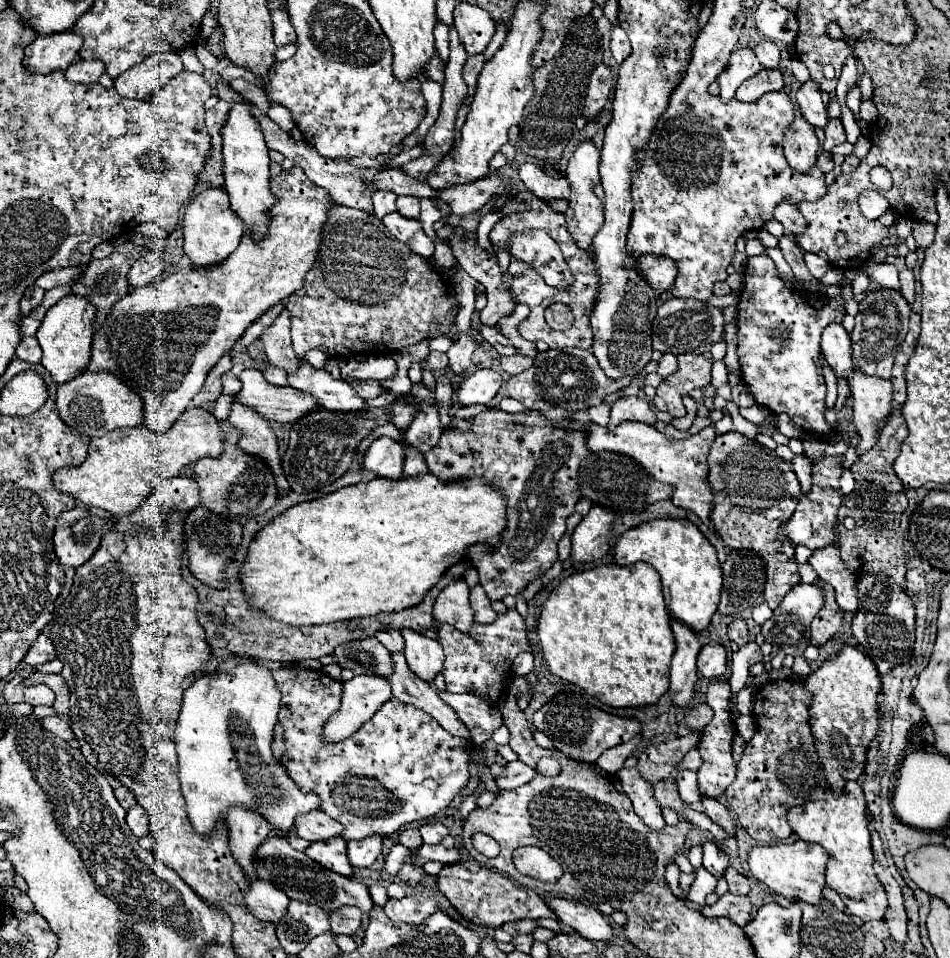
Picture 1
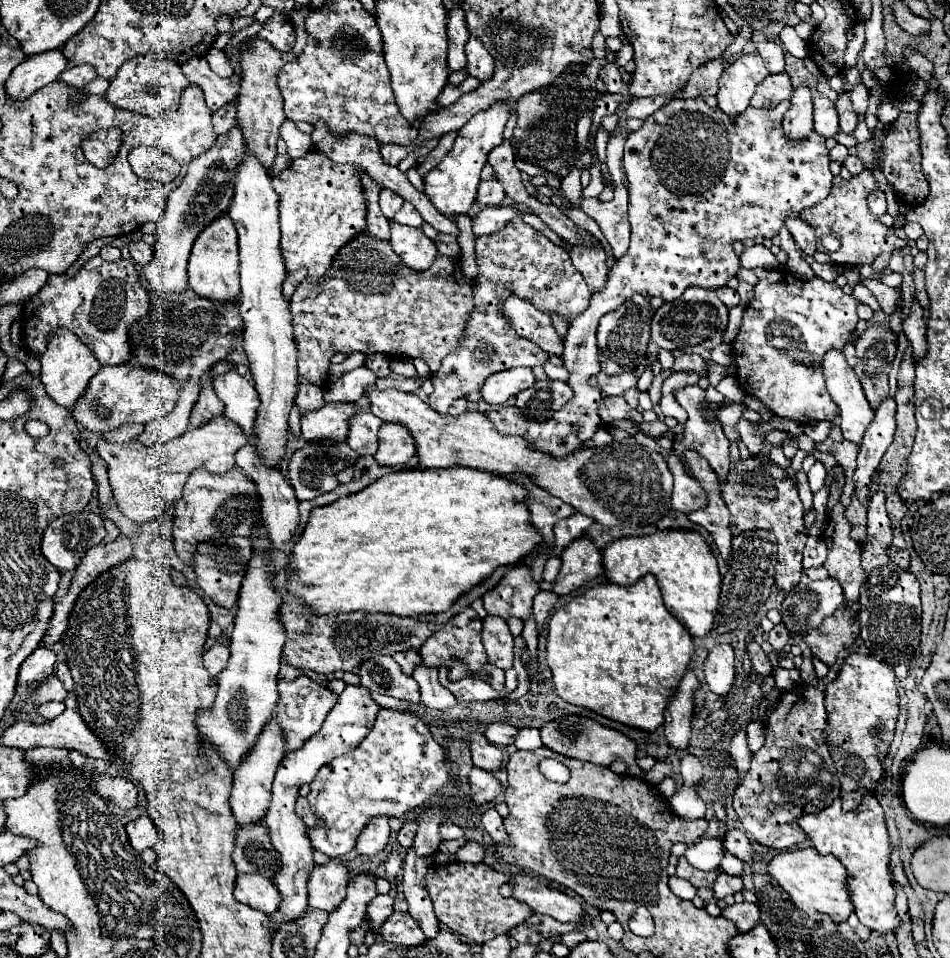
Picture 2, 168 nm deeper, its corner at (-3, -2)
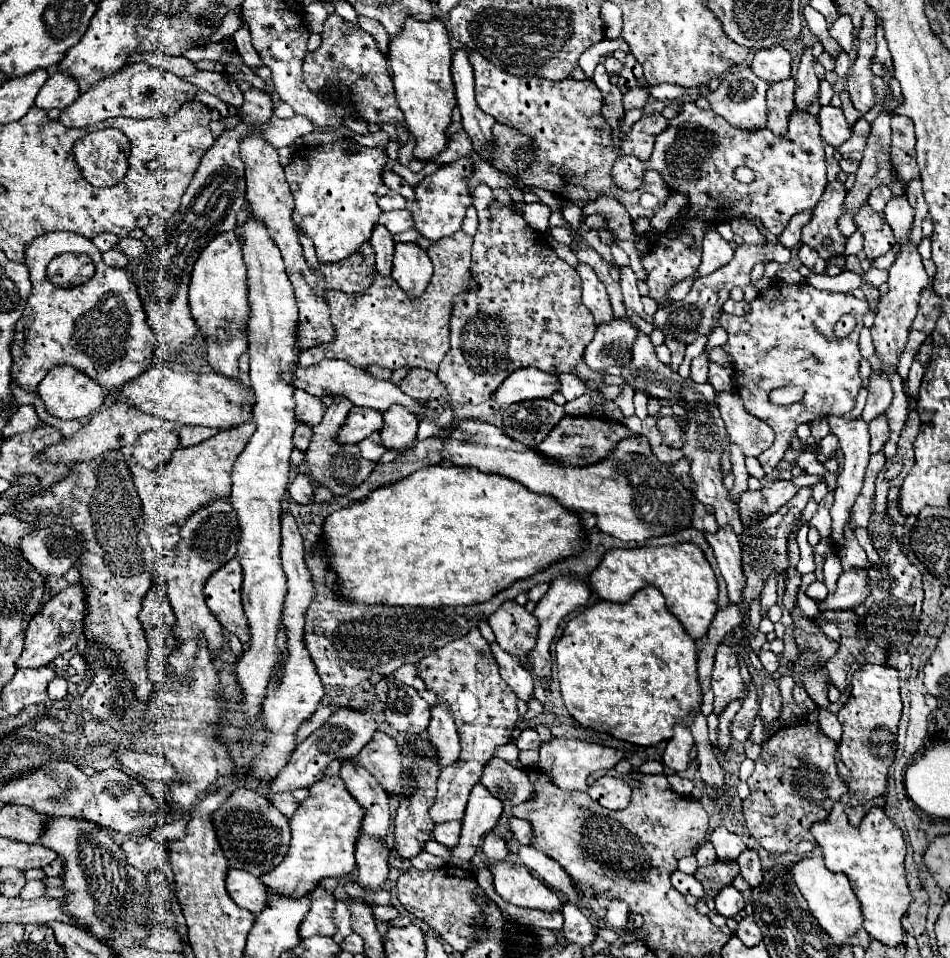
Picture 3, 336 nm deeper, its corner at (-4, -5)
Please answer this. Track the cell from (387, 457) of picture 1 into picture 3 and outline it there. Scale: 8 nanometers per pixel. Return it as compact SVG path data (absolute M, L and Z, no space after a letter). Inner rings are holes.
M393 407L393 411L385 411L381 429L385 449L405 451L413 447L417 437L417 425L417 417L411 411L405 411L405 407Z

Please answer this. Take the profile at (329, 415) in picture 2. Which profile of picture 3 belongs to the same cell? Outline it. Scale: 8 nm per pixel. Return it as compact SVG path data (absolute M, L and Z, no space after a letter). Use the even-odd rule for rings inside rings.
M353 407L347 421L337 433L337 443L359 443L373 431L381 429L381 413L369 411L369 407Z

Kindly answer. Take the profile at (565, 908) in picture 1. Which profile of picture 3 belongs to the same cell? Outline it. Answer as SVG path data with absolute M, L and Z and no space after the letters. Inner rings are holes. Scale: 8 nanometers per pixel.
M497 861L491 865L495 891L509 903L527 909L561 911L561 897L543 881L533 877L525 865L513 861Z

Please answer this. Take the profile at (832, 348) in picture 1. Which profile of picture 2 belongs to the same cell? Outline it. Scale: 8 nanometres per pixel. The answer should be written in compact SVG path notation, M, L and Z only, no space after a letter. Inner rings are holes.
M828 350L824 356L824 376L832 400L840 408L840 430L846 440L860 446L868 424L872 422L872 408L864 396L856 372L846 364L840 350Z

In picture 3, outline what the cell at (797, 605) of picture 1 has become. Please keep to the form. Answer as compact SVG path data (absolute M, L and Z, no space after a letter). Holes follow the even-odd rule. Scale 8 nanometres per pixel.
M843 571L837 581L837 589L829 593L823 601L817 601L817 607L823 611L853 609L861 605L867 595L867 571Z

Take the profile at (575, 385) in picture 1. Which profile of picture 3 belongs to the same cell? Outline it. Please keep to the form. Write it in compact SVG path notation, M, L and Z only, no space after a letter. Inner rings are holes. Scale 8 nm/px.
M531 399L505 409L503 431L523 445L535 447L563 417L563 405L557 405L551 399Z

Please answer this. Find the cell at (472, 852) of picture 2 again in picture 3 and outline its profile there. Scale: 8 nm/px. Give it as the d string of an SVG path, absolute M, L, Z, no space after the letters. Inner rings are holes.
M487 835L487 837L483 839L481 851L487 855L487 859L491 859L491 863L493 863L493 861L501 861L501 859L505 859L505 857L509 855L503 839L497 837L497 835Z

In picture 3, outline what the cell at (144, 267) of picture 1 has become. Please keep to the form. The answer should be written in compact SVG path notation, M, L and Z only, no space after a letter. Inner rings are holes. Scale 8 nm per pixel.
M123 237L119 241L119 249L129 257L129 259L139 259L145 253L145 245L139 239L127 239Z

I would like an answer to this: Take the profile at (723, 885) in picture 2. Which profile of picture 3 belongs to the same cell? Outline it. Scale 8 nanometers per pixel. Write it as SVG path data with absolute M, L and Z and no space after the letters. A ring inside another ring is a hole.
M733 885L723 887L717 897L715 897L715 911L725 915L725 917L733 917L735 913L739 913L745 907L745 899L741 895L739 889L735 889Z

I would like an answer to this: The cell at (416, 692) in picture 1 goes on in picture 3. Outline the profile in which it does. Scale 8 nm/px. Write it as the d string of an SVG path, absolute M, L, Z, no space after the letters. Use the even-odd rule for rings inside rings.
M493 757L481 775L481 783L493 793L499 795L503 801L517 805L533 795L533 787L525 775L525 769L513 767L511 763Z

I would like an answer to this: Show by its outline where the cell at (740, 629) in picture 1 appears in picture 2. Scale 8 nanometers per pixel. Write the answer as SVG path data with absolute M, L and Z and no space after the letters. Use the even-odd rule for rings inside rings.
M752 642L752 644L746 646L746 650L748 650L750 658L752 658L752 666L754 666L754 670L756 670L760 676L770 676L774 668L772 668L768 656L762 652L760 644L758 644L758 642Z

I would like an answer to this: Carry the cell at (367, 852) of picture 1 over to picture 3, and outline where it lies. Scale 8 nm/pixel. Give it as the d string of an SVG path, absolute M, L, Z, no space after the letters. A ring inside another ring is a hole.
M351 759L341 763L341 777L349 787L349 793L355 795L355 799L365 807L361 831L373 839L385 839L389 833L389 797L385 791L381 791L379 783L373 779L373 775L369 775L369 771L353 765Z

